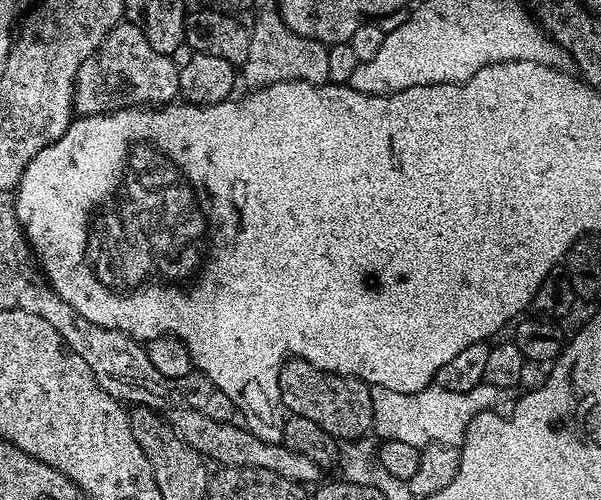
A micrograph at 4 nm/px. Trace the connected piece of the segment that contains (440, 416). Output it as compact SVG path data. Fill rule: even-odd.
M437 385L425 387L415 395L396 393L383 387L375 387L369 393L368 406L372 412L373 430L378 430L383 440L404 442L419 449L430 443L448 446L461 444L466 432L470 430L470 423L477 416L491 411L510 415L520 402L513 388L489 385L477 387L468 393L452 393Z

